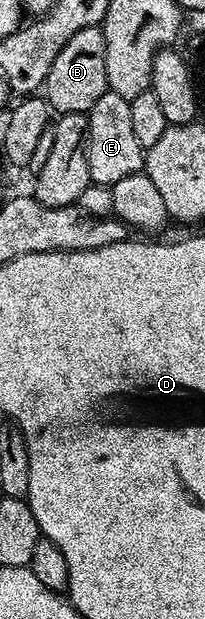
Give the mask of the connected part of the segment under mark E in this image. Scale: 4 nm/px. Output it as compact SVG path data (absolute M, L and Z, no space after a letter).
M108 90L97 98L97 102L87 113L89 134L87 135L87 161L89 174L93 184L108 186L121 182L121 178L129 178L129 174L137 174L145 168L145 149L139 145L133 135L133 122L129 114L131 102L121 98L121 94Z

